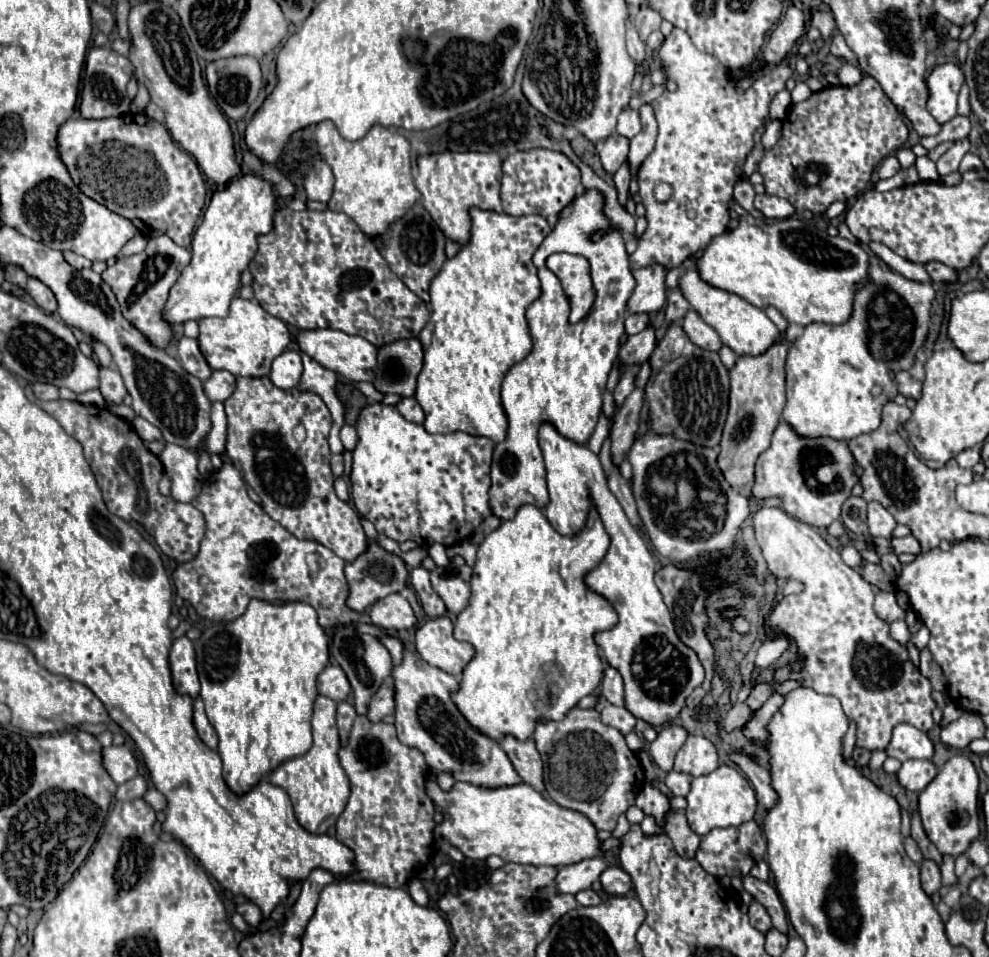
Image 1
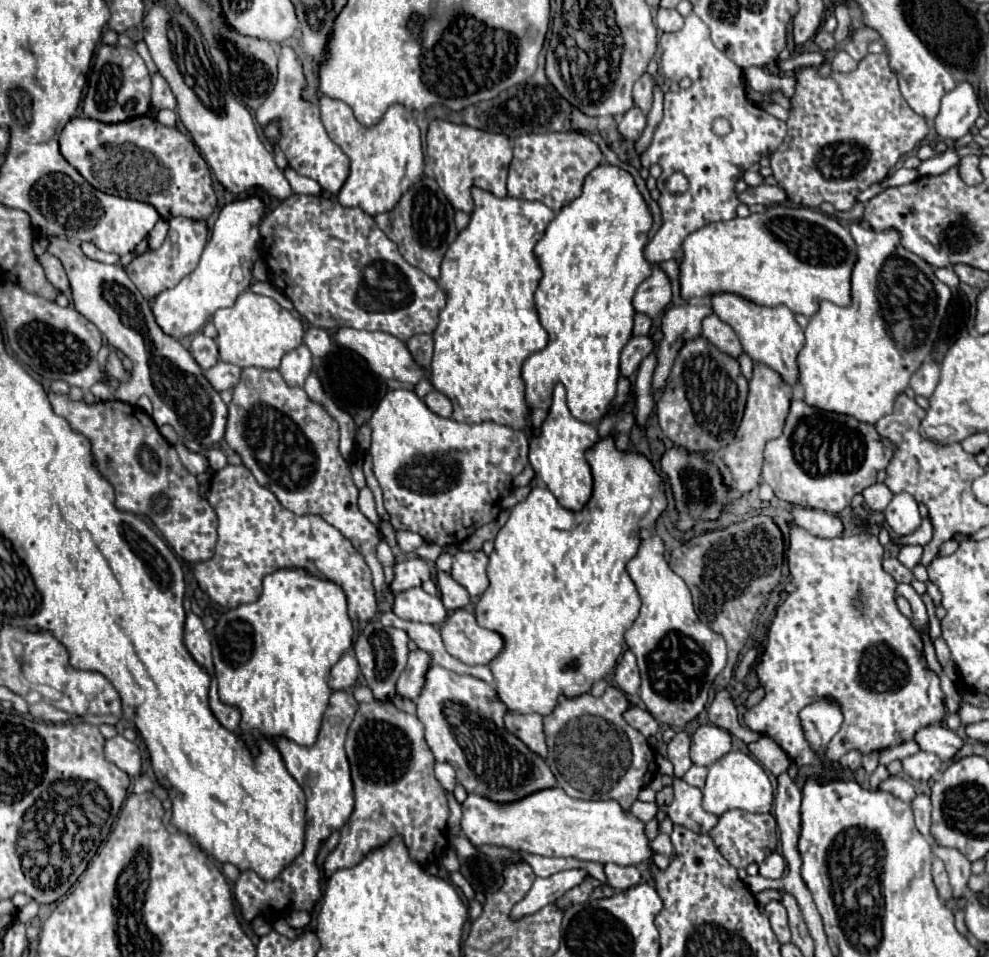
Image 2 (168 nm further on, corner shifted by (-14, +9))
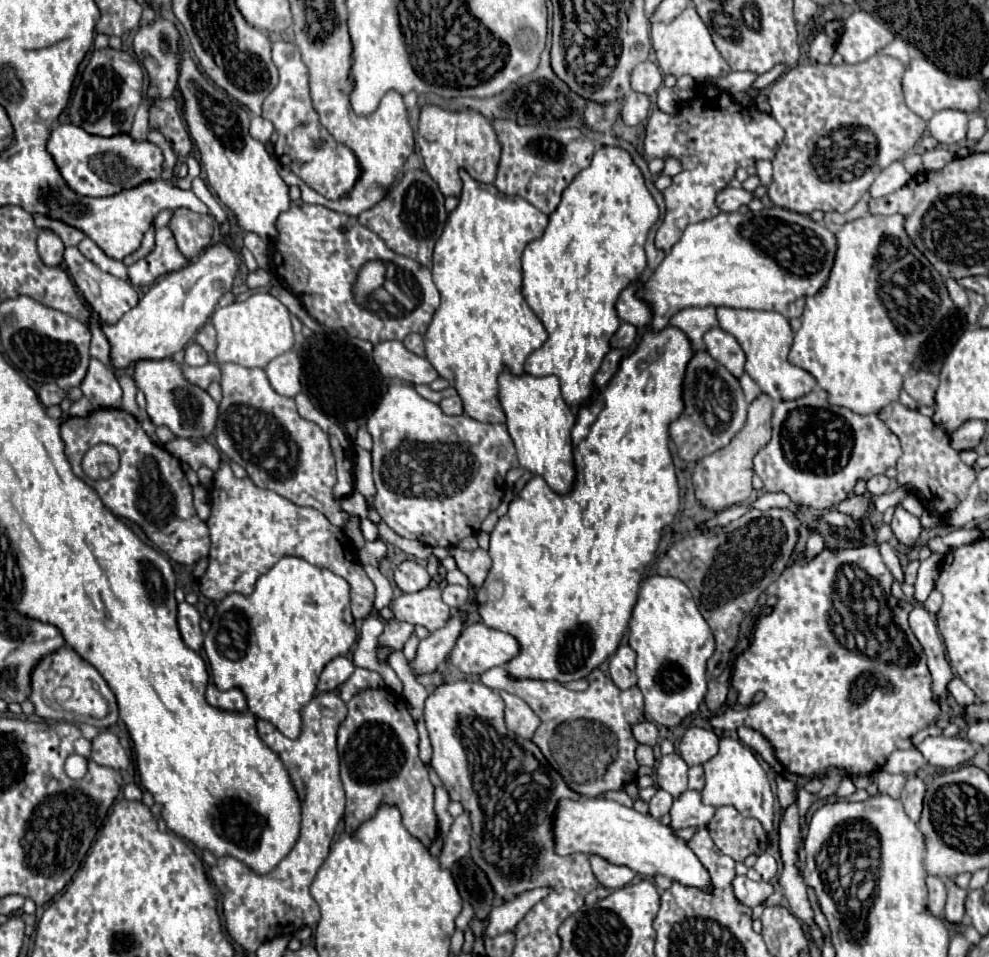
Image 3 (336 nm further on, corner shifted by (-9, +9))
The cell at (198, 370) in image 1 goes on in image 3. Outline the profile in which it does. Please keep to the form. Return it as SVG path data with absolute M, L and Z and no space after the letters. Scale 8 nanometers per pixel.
M191 342L185 348L185 360L183 362L185 362L185 366L203 366L207 362L205 350L197 342Z

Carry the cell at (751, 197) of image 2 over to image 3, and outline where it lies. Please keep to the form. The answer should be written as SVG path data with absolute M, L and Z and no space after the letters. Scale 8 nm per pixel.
M727 186L727 188L723 188L717 194L715 204L717 204L717 208L721 212L735 212L739 206L749 204L751 200L753 200L753 194L751 192L747 192L743 188L731 188L731 186Z

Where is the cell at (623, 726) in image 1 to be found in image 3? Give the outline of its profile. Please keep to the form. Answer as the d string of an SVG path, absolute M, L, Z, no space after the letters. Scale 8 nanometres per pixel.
M641 722L641 724L635 724L633 726L633 734L637 738L639 744L647 744L647 746L655 746L659 742L659 732L655 728L655 724L651 722Z

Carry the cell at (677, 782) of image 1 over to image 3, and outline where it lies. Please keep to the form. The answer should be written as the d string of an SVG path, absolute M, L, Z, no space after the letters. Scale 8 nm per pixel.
M691 766L689 768L689 788L691 790L703 790L705 786L705 776L701 766Z

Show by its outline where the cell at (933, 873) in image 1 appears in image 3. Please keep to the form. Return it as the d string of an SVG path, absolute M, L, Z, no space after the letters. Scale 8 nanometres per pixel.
M927 876L927 890L929 890L929 912L937 918L943 916L945 900L947 900L947 888L941 878L937 876Z

